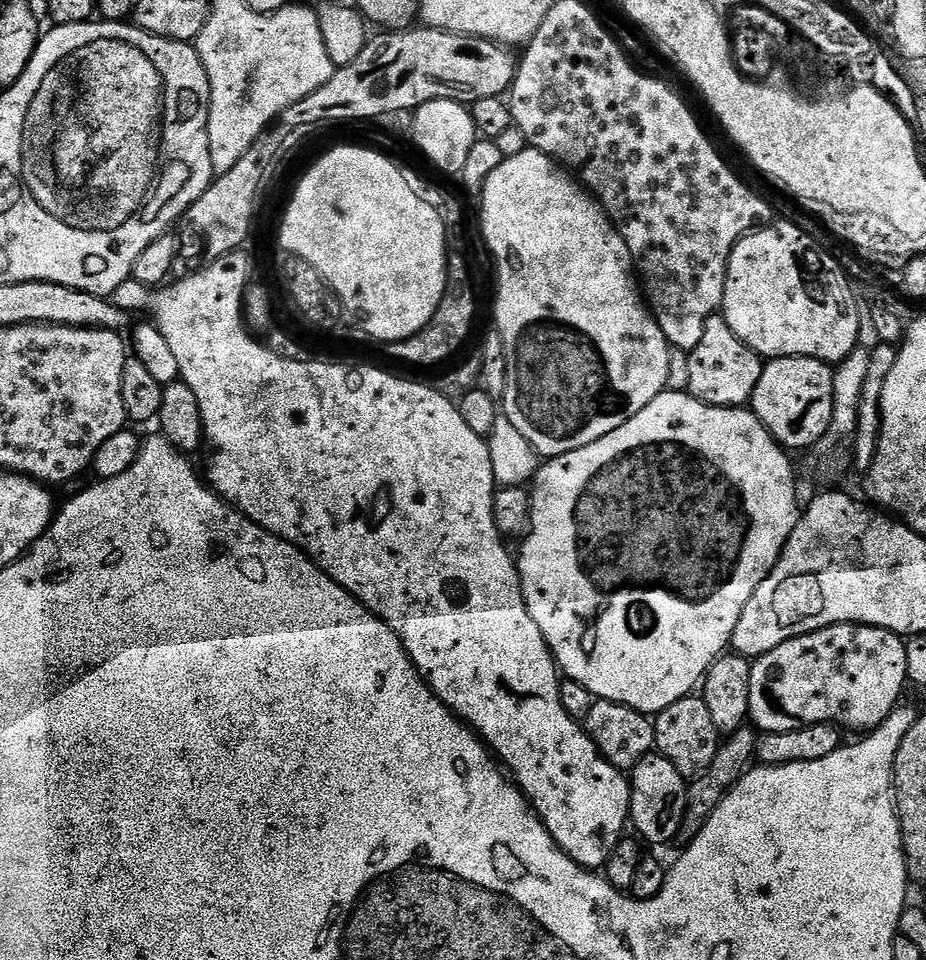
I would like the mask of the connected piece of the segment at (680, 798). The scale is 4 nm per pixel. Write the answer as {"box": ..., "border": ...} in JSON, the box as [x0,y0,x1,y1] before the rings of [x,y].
{"box":[630,754,688,844],"border":[[[649,754],[630,770],[632,801],[630,802],[630,824],[637,828],[639,839],[652,844],[668,844],[677,839],[687,810],[688,784],[684,776],[670,766],[666,757]]]}

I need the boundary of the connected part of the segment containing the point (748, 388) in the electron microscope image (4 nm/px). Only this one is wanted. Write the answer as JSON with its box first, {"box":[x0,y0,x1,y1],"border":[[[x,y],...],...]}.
{"box":[687,314,765,408],"border":[[[717,314],[706,322],[706,330],[698,346],[688,353],[690,366],[690,382],[687,393],[698,402],[706,402],[719,408],[742,408],[751,401],[754,386],[758,386],[758,378],[762,376],[765,361],[724,320],[723,315]]]}

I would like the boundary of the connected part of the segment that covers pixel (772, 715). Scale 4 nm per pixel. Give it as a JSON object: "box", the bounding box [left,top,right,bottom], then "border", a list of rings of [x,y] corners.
{"box":[750,624,909,734],"border":[[[835,624],[805,636],[795,636],[759,657],[750,674],[751,723],[760,732],[798,730],[811,724],[835,724],[867,734],[876,728],[901,703],[904,684],[909,683],[906,670],[907,643],[895,632],[869,624]]]}

